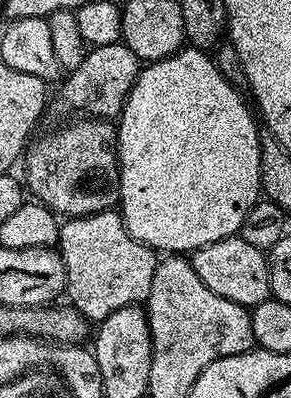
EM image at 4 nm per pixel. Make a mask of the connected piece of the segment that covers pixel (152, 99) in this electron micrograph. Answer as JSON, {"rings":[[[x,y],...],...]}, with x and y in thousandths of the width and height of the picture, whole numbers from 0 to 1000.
{"rings":[[[632,121],[577,146],[502,158],[481,173],[471,201],[402,289],[402,394],[409,399],[402,518],[423,540],[430,573],[478,608],[495,608],[536,633],[557,633],[557,628],[574,628],[560,633],[653,633],[704,613],[732,613],[746,603],[804,598],[818,590],[828,563],[842,563],[842,543],[856,543],[863,525],[897,503],[897,372],[890,369],[897,317],[852,249],[835,244],[825,229],[801,221],[801,211],[787,211],[787,201],[773,201],[773,191],[759,191],[735,143],[704,126]]]}

